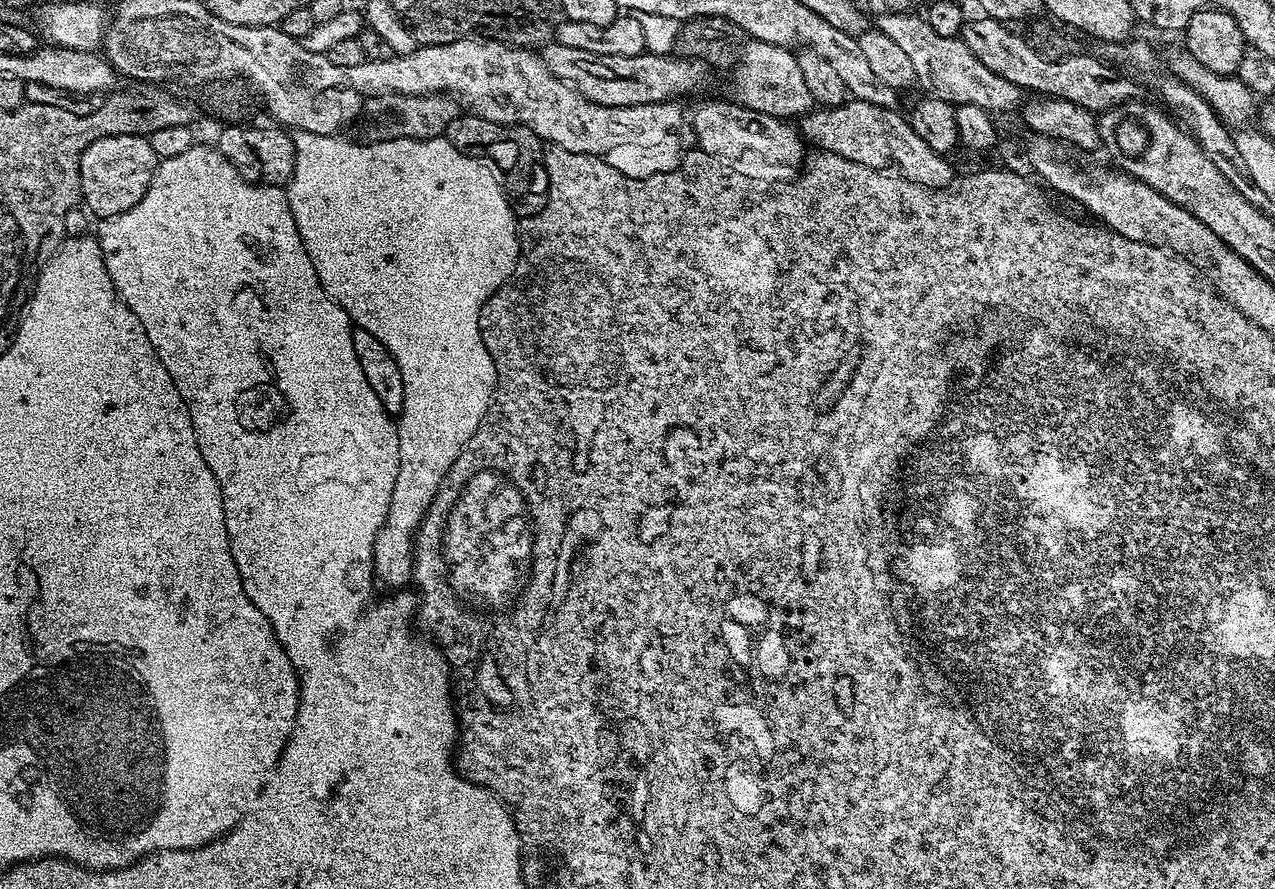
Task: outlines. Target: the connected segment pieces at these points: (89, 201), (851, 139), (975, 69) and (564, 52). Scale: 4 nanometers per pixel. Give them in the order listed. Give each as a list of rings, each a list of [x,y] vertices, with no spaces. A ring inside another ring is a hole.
[[[107,136],[90,142],[80,155],[80,195],[93,217],[107,218],[130,210],[146,194],[158,157],[143,136]],[[96,215],[96,216],[95,216]]]
[[[852,98],[843,104],[817,107],[799,117],[798,131],[809,145],[817,144],[815,147],[819,151],[850,158],[850,162],[881,170],[887,169],[887,164],[893,164],[896,167],[893,169],[904,179],[927,188],[944,188],[952,183],[954,171],[948,165],[949,157],[930,150],[930,146],[914,134],[907,115],[899,116],[898,113],[896,108],[874,106],[865,100]]]
[[[915,11],[885,12],[875,17],[875,27],[886,38],[893,40],[899,48],[910,58],[914,66],[916,84],[924,87],[929,96],[936,96],[955,106],[958,104],[973,104],[982,106],[990,114],[996,112],[1015,113],[1022,103],[1022,89],[994,74],[990,66],[980,62],[971,50],[964,45],[963,39],[955,36],[937,34],[930,27],[930,22],[923,15],[915,16]]]
[[[549,42],[543,45],[542,59],[554,78],[566,82],[590,102],[615,108],[672,102],[680,98],[676,96],[688,96],[706,87],[708,79],[714,76],[706,62],[693,60],[691,56],[656,55],[647,50],[637,56],[590,54],[590,50]]]

